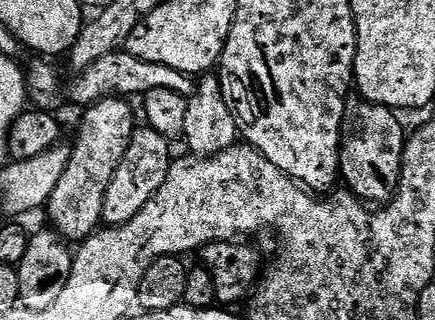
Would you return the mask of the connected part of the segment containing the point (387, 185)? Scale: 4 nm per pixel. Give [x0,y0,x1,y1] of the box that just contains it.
[339,97,406,205]

